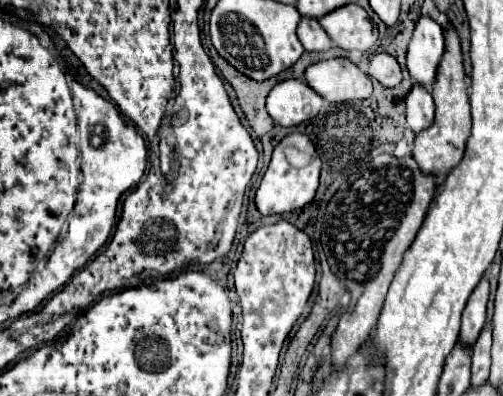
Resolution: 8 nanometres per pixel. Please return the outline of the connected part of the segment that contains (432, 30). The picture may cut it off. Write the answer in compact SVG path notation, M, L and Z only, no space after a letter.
M420 17L414 29L414 37L408 47L406 67L414 83L430 89L436 81L436 71L444 55L444 33L440 23L430 17Z

